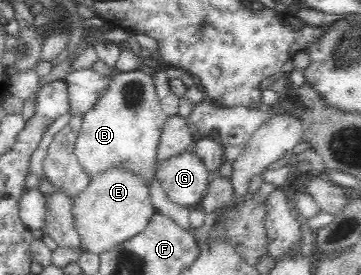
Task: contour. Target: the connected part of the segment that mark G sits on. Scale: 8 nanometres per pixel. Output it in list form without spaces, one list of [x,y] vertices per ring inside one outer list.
[[[188,151],[158,162],[156,177],[166,199],[188,209],[199,205],[212,180],[202,160]]]

